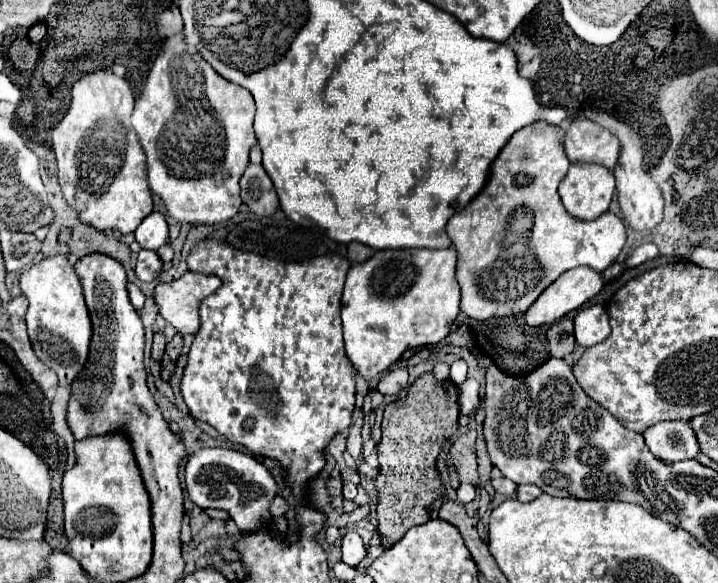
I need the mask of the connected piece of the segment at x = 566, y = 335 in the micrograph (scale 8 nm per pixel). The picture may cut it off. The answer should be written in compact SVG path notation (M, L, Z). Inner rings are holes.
M561 319L551 325L547 331L547 341L551 349L551 357L563 359L569 353L573 353L575 347L575 337L573 337L573 321L571 319Z

